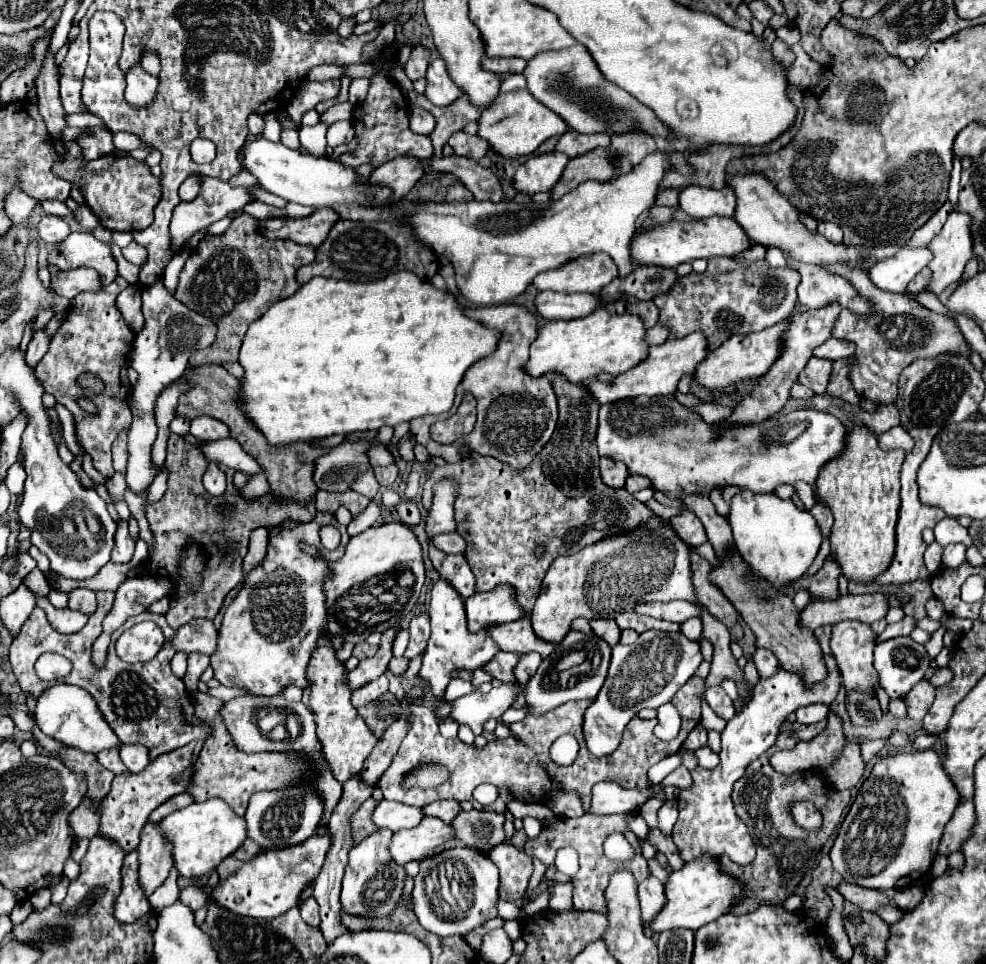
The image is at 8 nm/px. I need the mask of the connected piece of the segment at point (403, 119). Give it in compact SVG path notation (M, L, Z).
M384 69L376 77L372 77L370 93L366 99L356 107L354 111L354 127L356 127L356 137L352 143L336 147L330 155L334 161L342 161L342 165L348 167L358 167L362 163L370 163L374 167L380 167L382 163L406 155L414 159L430 159L434 155L434 145L430 137L426 135L416 135L410 131L409 113L406 99L402 91L398 89L396 81L390 77L390 71Z

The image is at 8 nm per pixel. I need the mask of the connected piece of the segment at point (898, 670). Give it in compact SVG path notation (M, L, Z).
M894 637L874 647L874 669L890 699L902 699L924 677L930 657L910 637Z

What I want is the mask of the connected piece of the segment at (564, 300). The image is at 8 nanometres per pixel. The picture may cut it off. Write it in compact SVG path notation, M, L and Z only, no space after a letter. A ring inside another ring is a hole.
M542 291L534 299L536 311L544 319L578 319L592 313L596 307L602 307L600 299L590 293L554 293Z

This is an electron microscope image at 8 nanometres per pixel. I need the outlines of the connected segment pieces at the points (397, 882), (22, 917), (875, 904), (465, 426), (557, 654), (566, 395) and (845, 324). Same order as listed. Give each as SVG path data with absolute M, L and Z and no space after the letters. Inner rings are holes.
M378 829L376 833L368 835L362 843L354 845L348 855L348 865L342 881L342 895L340 903L346 913L362 915L362 917L386 917L396 909L396 903L402 897L404 867L396 865L388 855L388 845L392 839L392 831Z
M29 900L18 901L10 914L12 924L17 925L24 922L32 911L33 907Z
M840 883L838 893L840 893L846 901L858 905L860 909L872 911L872 913L876 913L878 907L886 907L886 905L890 905L888 897L886 897L884 893L880 893L880 891L876 891L876 889L862 889L862 887L858 887L858 885Z
M466 393L458 411L446 421L436 421L430 427L430 435L438 443L454 443L454 439L460 439L472 431L474 421L476 421L476 403L474 397Z
M570 631L562 643L552 651L552 655L548 655L542 665L538 667L538 673L528 681L528 687L524 693L524 699L528 703L528 713L530 715L542 715L552 711L554 707L566 703L566 701L578 701L578 699L596 699L598 691L602 689L602 683L606 679L606 671L608 671L608 663L610 663L610 645L604 643L602 639L598 639L594 633L592 635L584 635L580 631ZM574 651L582 651L582 653L592 653L592 657L580 665L574 667L558 667L558 663L562 663L570 653Z
M552 375L550 383L558 397L558 425L552 439L538 453L538 459L526 467L526 471L514 471L514 467L506 467L506 463L498 459L490 459L484 455L470 455L458 463L446 463L444 467L436 467L424 483L424 509L430 509L432 485L442 477L456 477L460 481L460 491L456 499L456 529L466 539L466 559L476 575L476 591L490 591L496 585L510 585L516 591L516 603L530 613L534 601L540 593L542 579L550 567L550 563L558 555L578 553L590 543L596 543L610 535L620 535L636 529L642 519L654 515L644 503L636 501L626 489L612 489L602 483L598 473L598 447L596 447L596 427L598 427L598 403L594 397L582 387L582 383L568 383L562 375ZM536 545L544 545L546 553L542 557L534 555Z
M838 263L838 267L826 269L846 277L852 287L856 287L858 295L874 303L874 311L870 311L866 319L858 319L852 311L842 311L832 331L832 337L848 339L856 345L854 361L850 361L850 383L860 397L874 399L882 405L892 405L898 395L900 373L916 357L934 357L944 351L968 355L964 337L952 317L922 309L912 297L904 293L888 293L874 287L862 267L846 267L846 263Z

